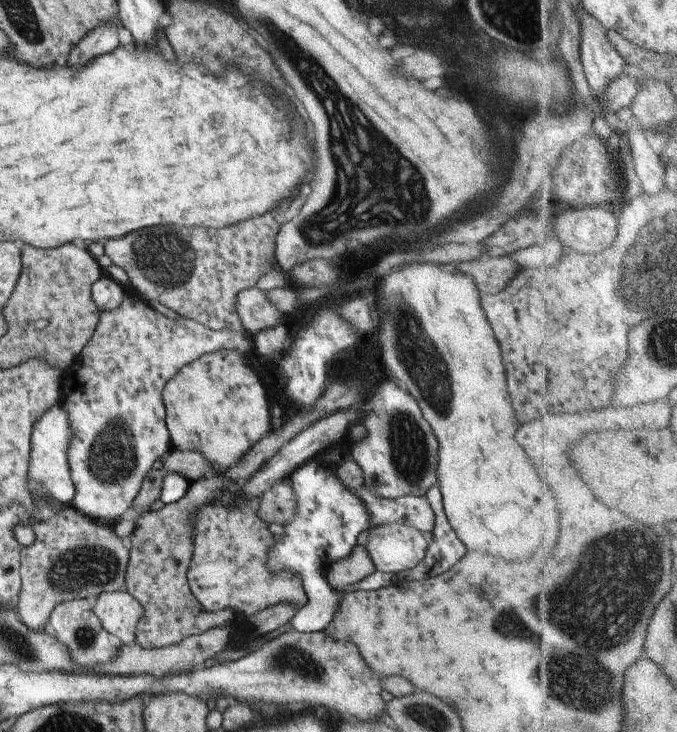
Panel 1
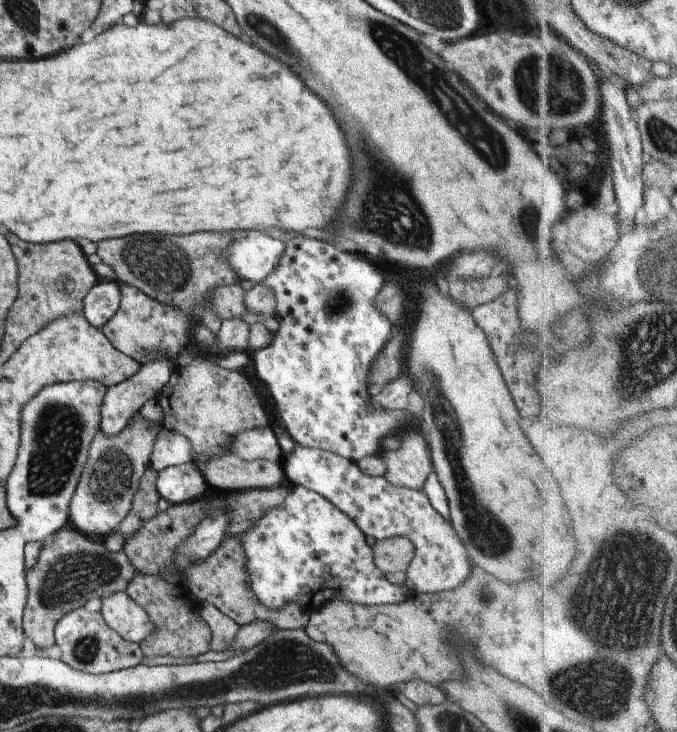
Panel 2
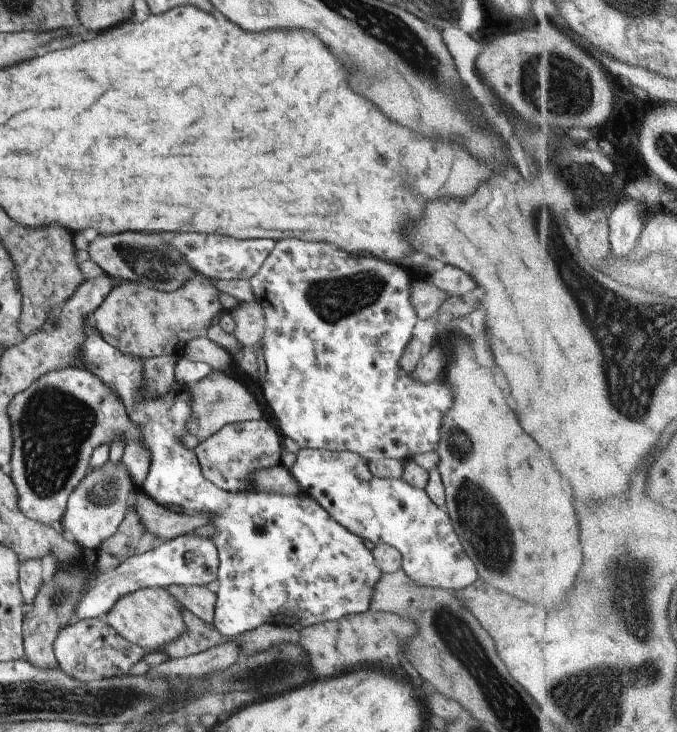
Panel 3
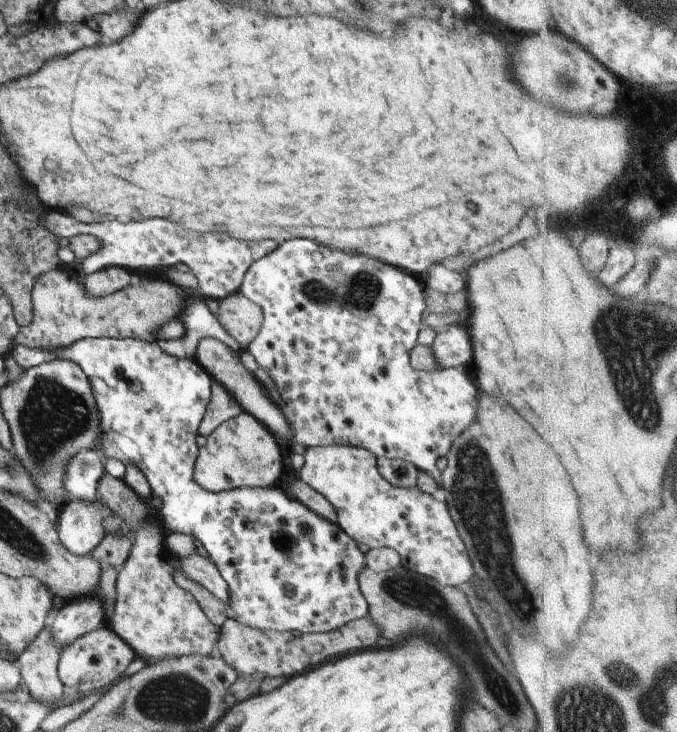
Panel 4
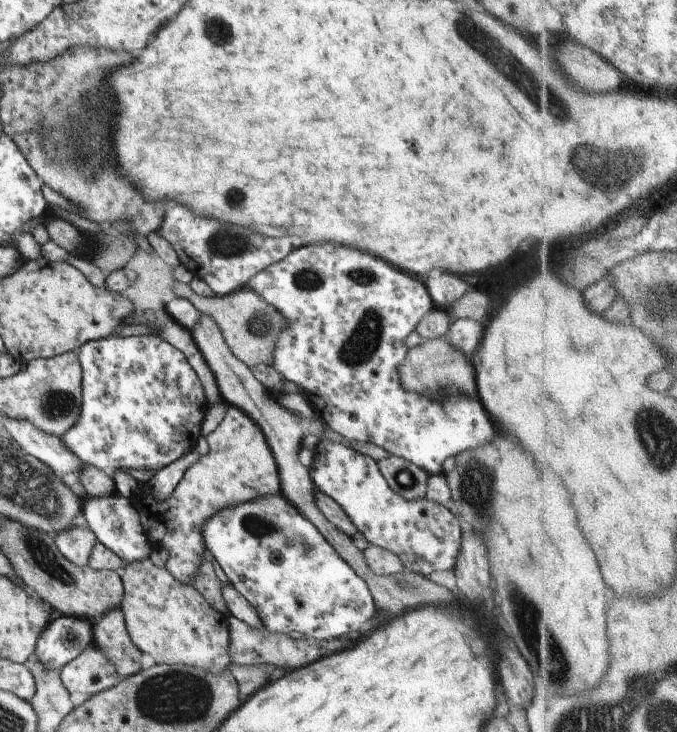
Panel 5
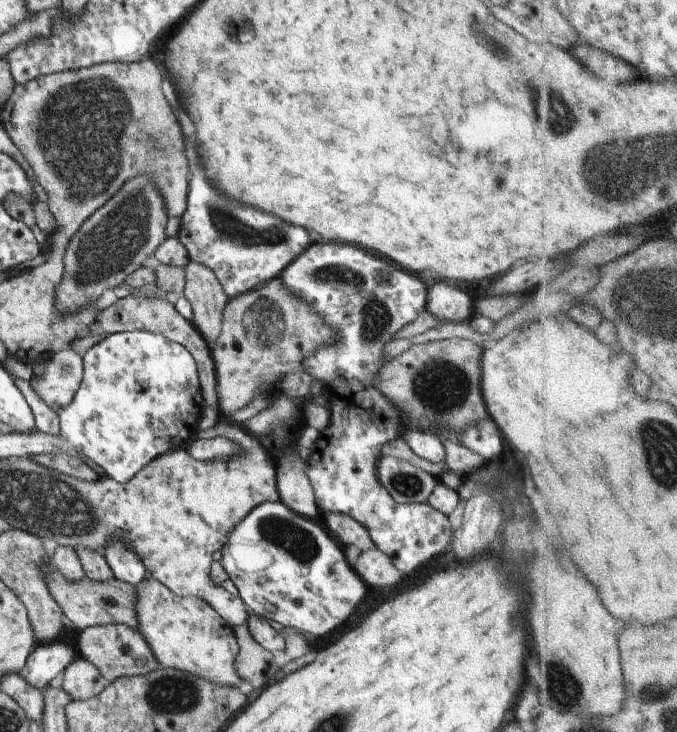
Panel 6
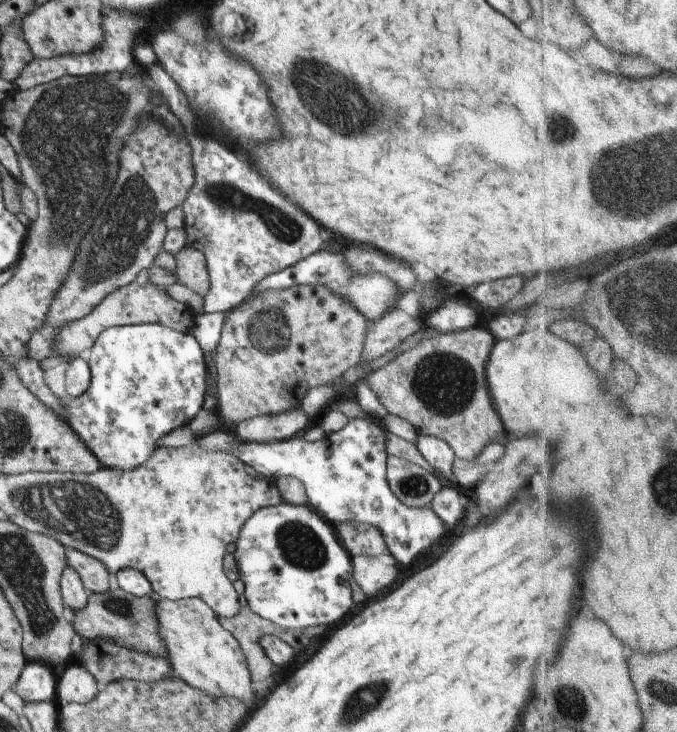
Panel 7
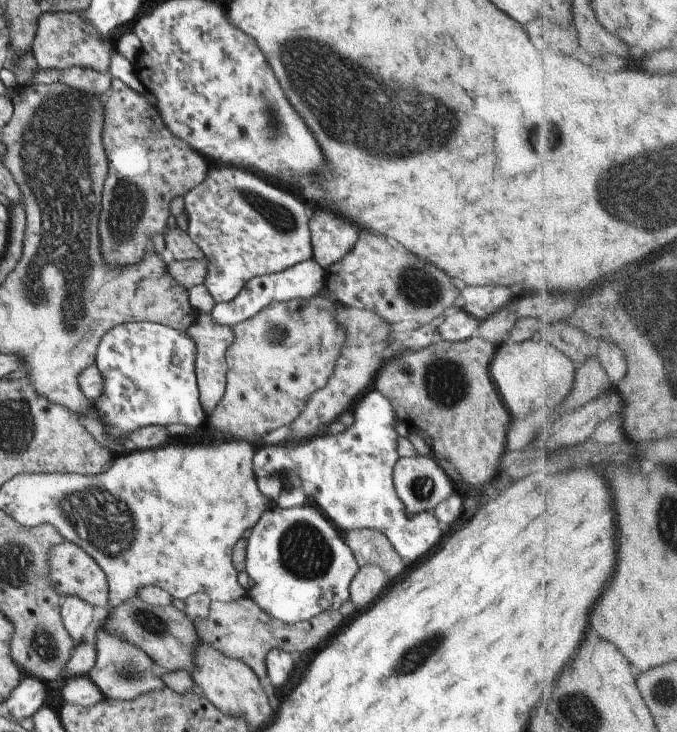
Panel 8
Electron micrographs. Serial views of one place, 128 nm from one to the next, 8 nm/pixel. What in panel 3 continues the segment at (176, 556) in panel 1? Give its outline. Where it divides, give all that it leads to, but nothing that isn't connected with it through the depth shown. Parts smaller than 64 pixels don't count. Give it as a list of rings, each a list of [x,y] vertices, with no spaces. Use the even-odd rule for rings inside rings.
[[[184,606],[181,608],[181,615],[187,625],[186,631],[166,643],[161,648],[162,653],[171,659],[184,658],[215,647],[220,642],[221,634],[213,622],[203,621]]]

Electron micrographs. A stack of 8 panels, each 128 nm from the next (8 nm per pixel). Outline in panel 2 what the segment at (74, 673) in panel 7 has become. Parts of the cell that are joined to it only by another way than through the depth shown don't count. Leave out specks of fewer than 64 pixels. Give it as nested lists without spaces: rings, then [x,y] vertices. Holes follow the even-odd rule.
[[[86,607],[67,612],[56,623],[54,634],[55,644],[62,651],[61,659],[77,671],[104,674],[135,667],[145,661],[138,643],[124,640],[106,624],[100,612],[90,611]]]

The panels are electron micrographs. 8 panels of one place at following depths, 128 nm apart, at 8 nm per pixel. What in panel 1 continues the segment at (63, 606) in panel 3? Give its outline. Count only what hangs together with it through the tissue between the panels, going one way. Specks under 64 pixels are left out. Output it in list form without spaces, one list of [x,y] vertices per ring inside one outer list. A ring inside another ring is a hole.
[[[68,504],[57,513],[48,514],[45,520],[34,521],[31,528],[35,534],[33,543],[21,546],[21,589],[16,606],[19,617],[29,629],[45,629],[44,624],[49,620],[56,604],[70,599],[86,599],[90,594],[98,596],[103,592],[126,590],[125,574],[129,561],[129,547],[126,540],[114,532],[112,525],[95,521]]]

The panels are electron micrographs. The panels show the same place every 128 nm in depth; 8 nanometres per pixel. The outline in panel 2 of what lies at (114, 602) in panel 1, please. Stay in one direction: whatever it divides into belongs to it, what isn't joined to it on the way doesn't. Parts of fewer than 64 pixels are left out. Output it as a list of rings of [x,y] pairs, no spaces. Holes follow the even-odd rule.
[[[118,591],[101,598],[100,614],[106,624],[124,640],[138,643],[154,632],[154,623],[145,608],[136,604],[128,593]]]

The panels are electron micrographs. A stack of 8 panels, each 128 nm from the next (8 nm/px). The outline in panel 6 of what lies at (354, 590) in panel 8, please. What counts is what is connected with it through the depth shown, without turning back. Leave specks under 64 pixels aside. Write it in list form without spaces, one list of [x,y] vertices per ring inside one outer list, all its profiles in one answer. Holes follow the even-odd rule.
[[[376,547],[363,550],[353,567],[362,580],[372,588],[392,588],[404,580],[391,558]]]

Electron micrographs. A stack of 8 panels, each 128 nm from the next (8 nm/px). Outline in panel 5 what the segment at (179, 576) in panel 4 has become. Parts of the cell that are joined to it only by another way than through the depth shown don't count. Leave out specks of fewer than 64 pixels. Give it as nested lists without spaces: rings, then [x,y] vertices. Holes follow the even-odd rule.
[[[203,560],[203,563],[199,566],[199,571],[195,572],[195,579],[191,580],[191,586],[204,597],[204,600],[215,611],[230,616],[229,608],[226,606],[221,591],[222,583],[214,573],[212,561]]]

